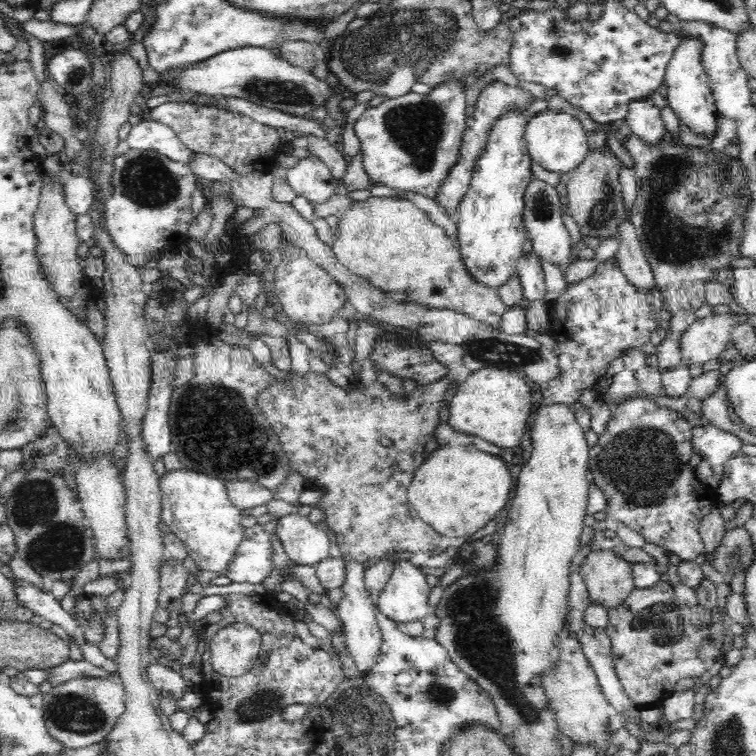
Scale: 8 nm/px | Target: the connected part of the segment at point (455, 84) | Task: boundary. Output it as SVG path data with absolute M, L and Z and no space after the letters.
M454 76L450 81L436 85L428 94L407 93L388 97L375 107L368 107L356 120L354 131L361 144L363 166L369 176L369 186L384 184L396 190L412 190L428 198L437 198L437 188L444 183L449 170L460 160L461 142L466 128L466 82Z

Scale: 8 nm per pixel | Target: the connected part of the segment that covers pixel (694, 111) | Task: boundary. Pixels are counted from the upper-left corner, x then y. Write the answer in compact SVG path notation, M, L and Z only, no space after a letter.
M678 31L681 43L678 43L677 50L674 51L673 58L669 60L665 70L666 88L668 96L666 100L677 118L680 118L691 132L696 132L704 138L714 138L717 130L717 108L710 89L709 77L706 69L702 66L702 41L690 39L690 35Z

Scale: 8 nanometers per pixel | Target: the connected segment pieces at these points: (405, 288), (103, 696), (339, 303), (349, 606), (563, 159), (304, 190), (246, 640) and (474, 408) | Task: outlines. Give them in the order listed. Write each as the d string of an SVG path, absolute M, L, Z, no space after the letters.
M401 196L376 197L354 201L346 211L339 216L340 236L332 246L334 255L342 266L352 275L358 275L378 290L385 292L404 292L412 303L418 303L428 308L448 309L466 314L478 322L489 324L500 329L500 320L508 308L500 299L497 288L490 288L473 279L466 270L459 247L452 238L446 235L444 228L432 222L428 214L416 207L412 201Z
M74 677L74 680L53 685L52 690L42 696L42 711L47 733L68 748L86 748L91 744L102 742L126 712L125 698L125 686L122 682L102 677Z
M284 232L281 236L282 250L280 250L282 261L276 267L274 277L276 298L281 302L286 316L292 320L318 326L330 322L344 306L348 295L328 271L314 262L303 248L291 244L291 241L283 235Z
M347 560L346 581L343 582L341 587L343 597L340 599L336 610L337 617L341 622L344 640L346 640L345 646L353 656L358 672L364 677L370 672L370 668L374 666L380 644L382 644L382 631L380 631L376 620L375 595L370 592L370 589L365 584L366 569L364 564L358 562L358 560Z
M547 108L528 119L525 141L533 162L561 176L566 172L574 172L589 152L586 132L582 122L572 114Z
M313 154L299 159L299 161L288 169L286 180L296 191L298 196L307 198L313 204L324 204L332 194L341 190L341 181L332 176L328 166L321 161L320 157Z
M243 622L227 624L212 636L209 650L213 669L223 677L239 677L254 668L261 652L261 634Z
M498 367L481 368L470 373L458 385L451 400L448 424L458 433L478 436L500 448L518 446L522 438L526 438L530 414L534 408L532 390L525 377L521 372Z

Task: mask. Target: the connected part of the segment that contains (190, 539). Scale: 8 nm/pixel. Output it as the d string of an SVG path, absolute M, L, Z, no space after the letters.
M188 468L166 471L159 480L162 492L162 520L182 541L196 568L224 574L243 537L242 512L229 500L226 485L220 478Z

